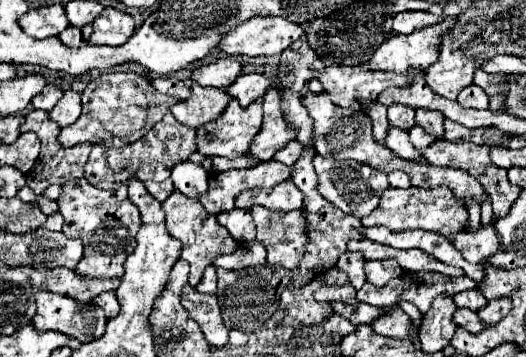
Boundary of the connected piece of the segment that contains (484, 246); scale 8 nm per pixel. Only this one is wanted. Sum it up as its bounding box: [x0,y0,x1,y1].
[452,224,500,264]

